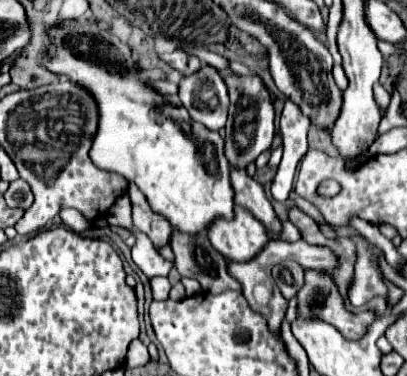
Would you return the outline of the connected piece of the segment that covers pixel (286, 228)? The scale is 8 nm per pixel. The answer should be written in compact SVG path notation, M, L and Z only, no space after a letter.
M283 220L283 228L281 228L281 234L277 234L277 240L287 240L287 242L293 242L293 240L299 240L299 230L289 222L289 220Z

